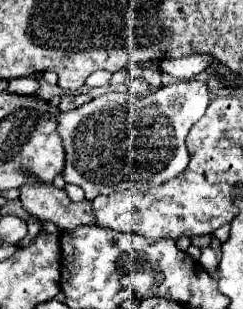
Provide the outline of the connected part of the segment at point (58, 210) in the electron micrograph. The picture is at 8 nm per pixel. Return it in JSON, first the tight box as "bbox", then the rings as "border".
{"bbox":[20,183,94,231],"border":[[[28,183],[20,187],[22,207],[42,223],[54,223],[62,231],[80,225],[94,225],[92,205],[88,199],[74,203],[66,191],[46,183]]]}

